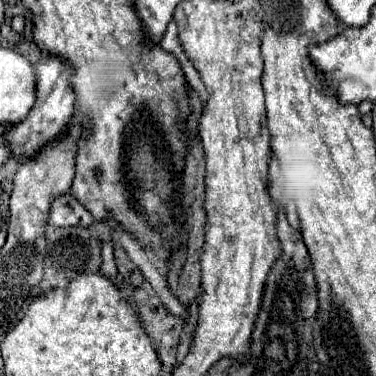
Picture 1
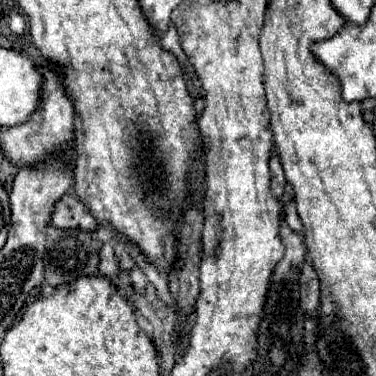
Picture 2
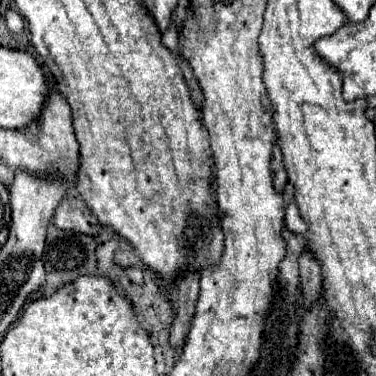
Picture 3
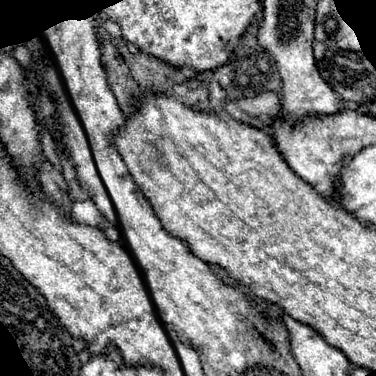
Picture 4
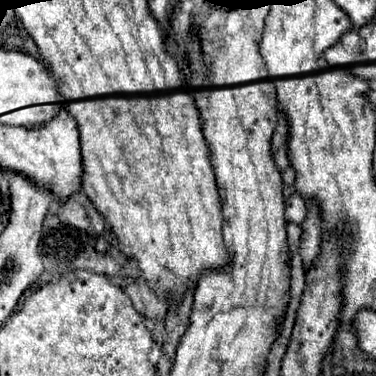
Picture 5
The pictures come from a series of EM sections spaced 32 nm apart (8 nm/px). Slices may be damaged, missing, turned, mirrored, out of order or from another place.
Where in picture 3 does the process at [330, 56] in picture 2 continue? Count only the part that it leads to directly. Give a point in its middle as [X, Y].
[366, 53]

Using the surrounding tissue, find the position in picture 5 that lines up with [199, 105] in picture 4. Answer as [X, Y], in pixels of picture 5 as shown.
[123, 246]

